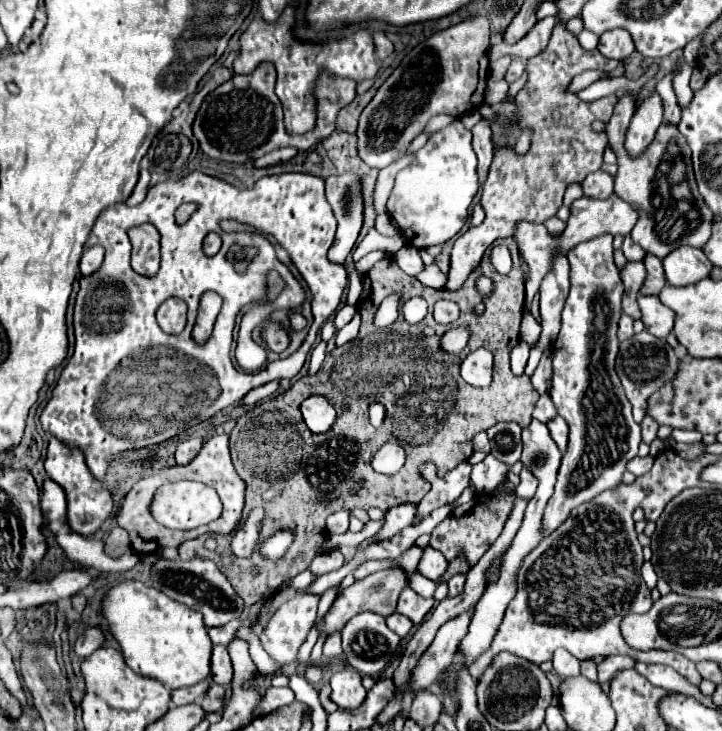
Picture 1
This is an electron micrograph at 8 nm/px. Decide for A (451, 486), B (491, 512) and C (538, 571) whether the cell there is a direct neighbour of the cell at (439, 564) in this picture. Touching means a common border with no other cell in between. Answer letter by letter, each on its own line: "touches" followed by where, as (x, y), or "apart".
A: apart
B: touches (440, 552)
C: apart

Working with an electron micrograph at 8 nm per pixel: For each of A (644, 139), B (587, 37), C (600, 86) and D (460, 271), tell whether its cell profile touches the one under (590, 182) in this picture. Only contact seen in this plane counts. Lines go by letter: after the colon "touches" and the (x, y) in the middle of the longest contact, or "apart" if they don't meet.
A: apart
B: apart
C: apart
D: touches (589, 173)

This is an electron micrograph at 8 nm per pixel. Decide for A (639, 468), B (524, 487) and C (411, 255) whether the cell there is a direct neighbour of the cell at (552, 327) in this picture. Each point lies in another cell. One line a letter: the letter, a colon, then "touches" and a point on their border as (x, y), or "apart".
A: apart
B: apart
C: apart

